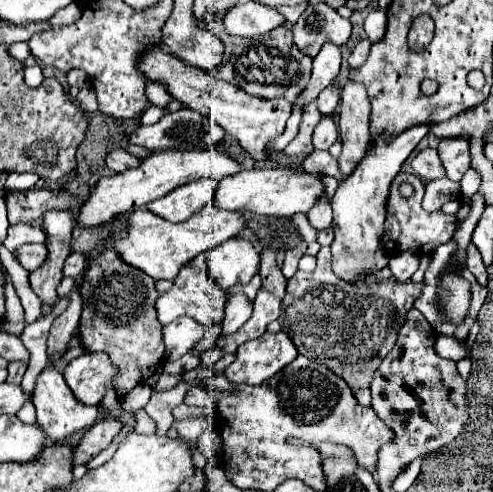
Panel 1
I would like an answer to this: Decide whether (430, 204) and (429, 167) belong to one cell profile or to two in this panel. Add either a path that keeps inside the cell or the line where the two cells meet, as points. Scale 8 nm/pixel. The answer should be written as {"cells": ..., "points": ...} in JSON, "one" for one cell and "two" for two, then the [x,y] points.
{"cells":"two","points":[[425,184],[427,182],[430,182],[431,180],[438,180],[439,178],[446,177]]}

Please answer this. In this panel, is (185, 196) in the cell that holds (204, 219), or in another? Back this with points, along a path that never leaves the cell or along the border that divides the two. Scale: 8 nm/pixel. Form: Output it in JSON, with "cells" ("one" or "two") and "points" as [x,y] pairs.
{"cells":"two","points":[[146,207],[153,214],[165,218],[169,222],[179,223],[188,220],[202,207],[212,205]]}

